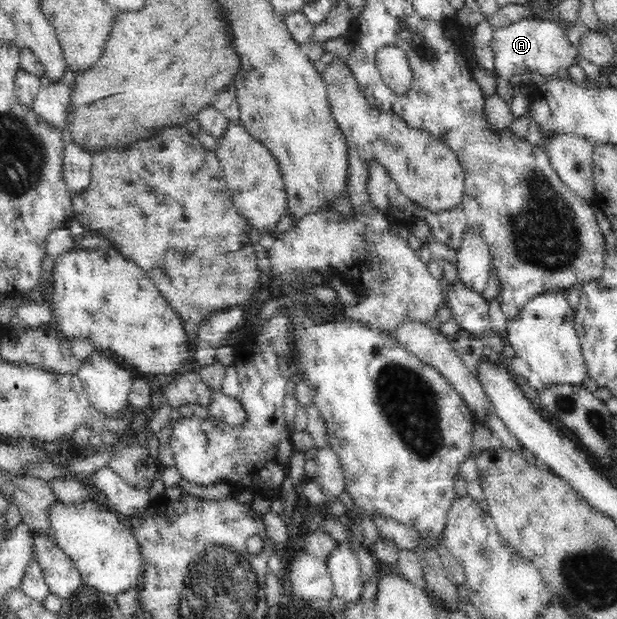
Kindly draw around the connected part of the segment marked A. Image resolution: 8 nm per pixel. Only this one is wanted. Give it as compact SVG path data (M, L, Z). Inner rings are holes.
M541 17L521 18L513 24L495 28L491 48L495 53L494 72L505 79L528 72L547 77L558 70L567 71L567 68L577 64L580 54L567 38L562 24Z

